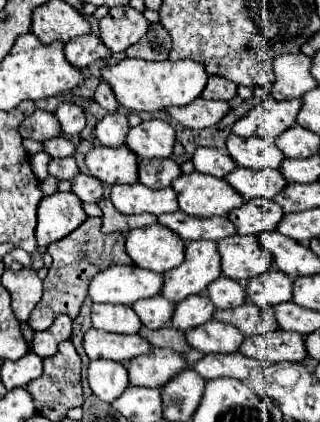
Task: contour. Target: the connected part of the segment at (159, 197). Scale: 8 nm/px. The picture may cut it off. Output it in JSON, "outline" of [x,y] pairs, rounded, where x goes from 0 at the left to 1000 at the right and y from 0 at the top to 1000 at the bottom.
{"outline":[[[438,431],[406,436],[406,441],[356,441],[344,455],[344,474],[363,498],[381,507],[438,507],[438,502],[469,502],[469,507],[513,507],[513,502],[550,502],[556,479],[544,450],[506,445],[506,450],[475,450]]]}

